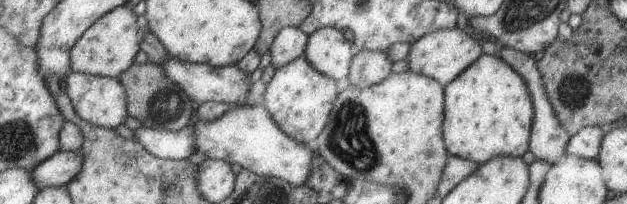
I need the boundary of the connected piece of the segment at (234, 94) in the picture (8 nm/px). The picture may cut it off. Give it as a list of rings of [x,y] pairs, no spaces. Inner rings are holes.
[[[169,56],[168,60],[165,60],[161,65],[163,70],[166,71],[166,75],[169,76],[176,84],[182,87],[182,90],[195,102],[202,104],[208,101],[218,101],[225,103],[232,103],[237,106],[244,106],[243,101],[249,93],[249,87],[251,87],[251,74],[241,71],[235,64],[225,67],[213,67],[209,64],[184,62],[179,58]]]

